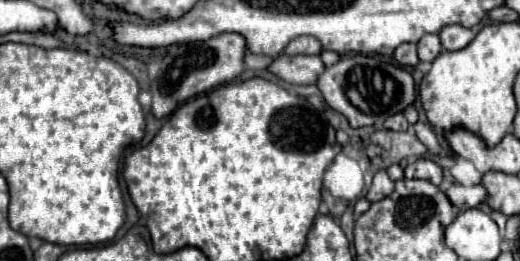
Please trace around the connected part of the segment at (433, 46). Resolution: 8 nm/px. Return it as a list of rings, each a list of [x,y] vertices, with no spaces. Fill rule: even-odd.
[[[425,35],[419,41],[419,59],[421,61],[433,61],[439,53],[441,53],[439,35]]]

